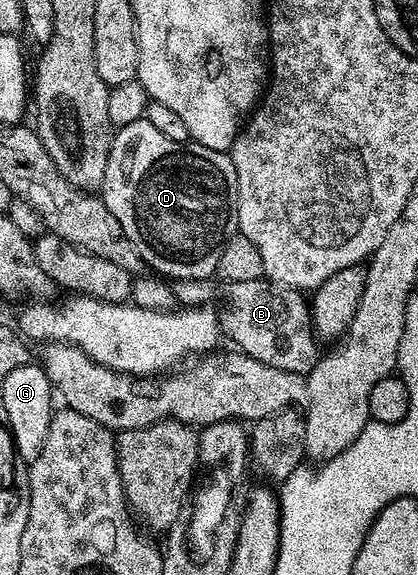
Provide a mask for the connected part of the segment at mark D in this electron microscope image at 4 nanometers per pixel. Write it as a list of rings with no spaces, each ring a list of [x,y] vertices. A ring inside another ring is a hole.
[[[146,119],[116,128],[99,198],[111,209],[115,221],[123,225],[123,233],[140,253],[142,264],[171,281],[216,276],[223,245],[237,231],[237,174],[232,158],[192,141],[171,141]]]

